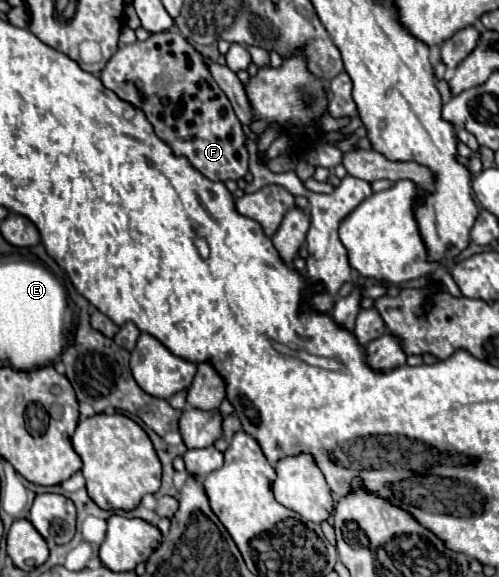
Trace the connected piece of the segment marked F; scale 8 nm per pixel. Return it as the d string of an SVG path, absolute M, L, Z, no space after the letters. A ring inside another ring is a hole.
M179 32L149 36L143 42L119 46L101 70L101 82L121 100L141 108L153 124L155 134L171 146L177 156L185 156L209 180L239 180L247 174L247 148L241 122L237 120L225 92L213 80L209 68L201 64L195 46Z

